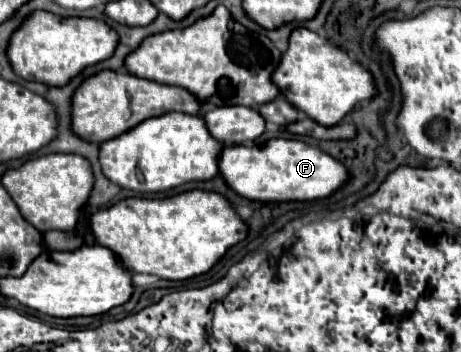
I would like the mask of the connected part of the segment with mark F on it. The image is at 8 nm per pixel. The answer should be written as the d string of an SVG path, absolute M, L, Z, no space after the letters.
M270 139L264 145L224 147L218 159L220 177L240 197L252 201L312 201L332 195L346 179L346 167L320 151L294 139Z

